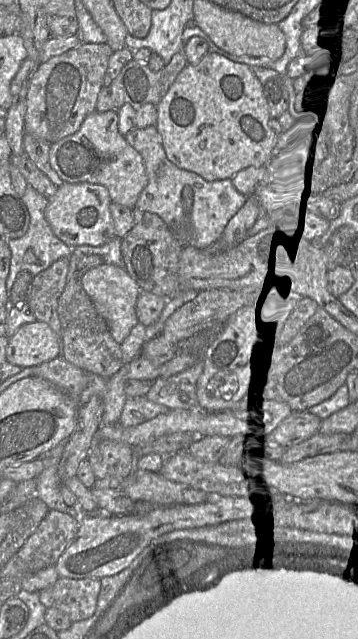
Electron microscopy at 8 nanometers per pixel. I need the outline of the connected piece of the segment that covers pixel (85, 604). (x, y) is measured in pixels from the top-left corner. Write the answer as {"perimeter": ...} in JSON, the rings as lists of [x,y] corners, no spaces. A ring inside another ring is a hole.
{"perimeter":[[[59,577],[54,585],[39,592],[39,599],[46,608],[57,608],[77,622],[94,613],[100,589],[99,578]]]}

